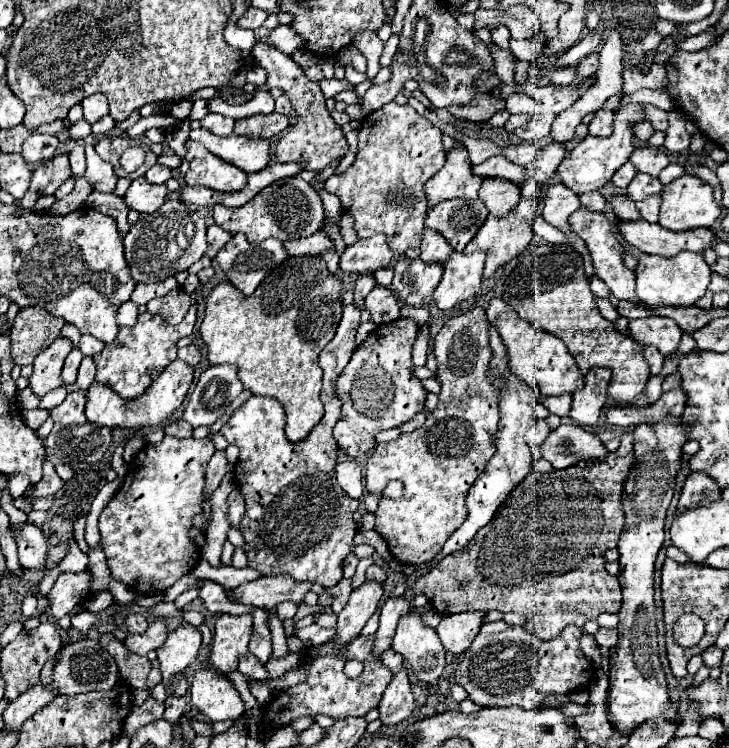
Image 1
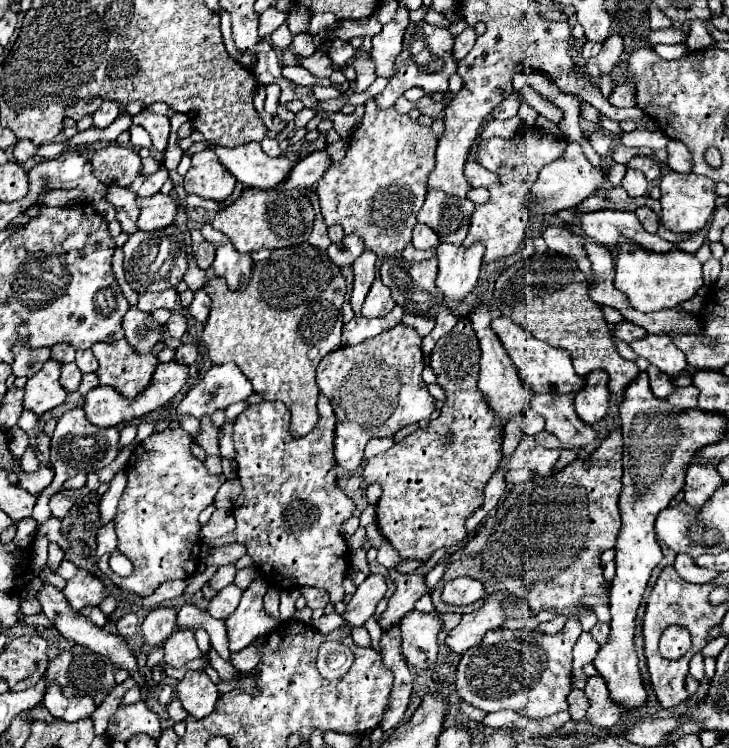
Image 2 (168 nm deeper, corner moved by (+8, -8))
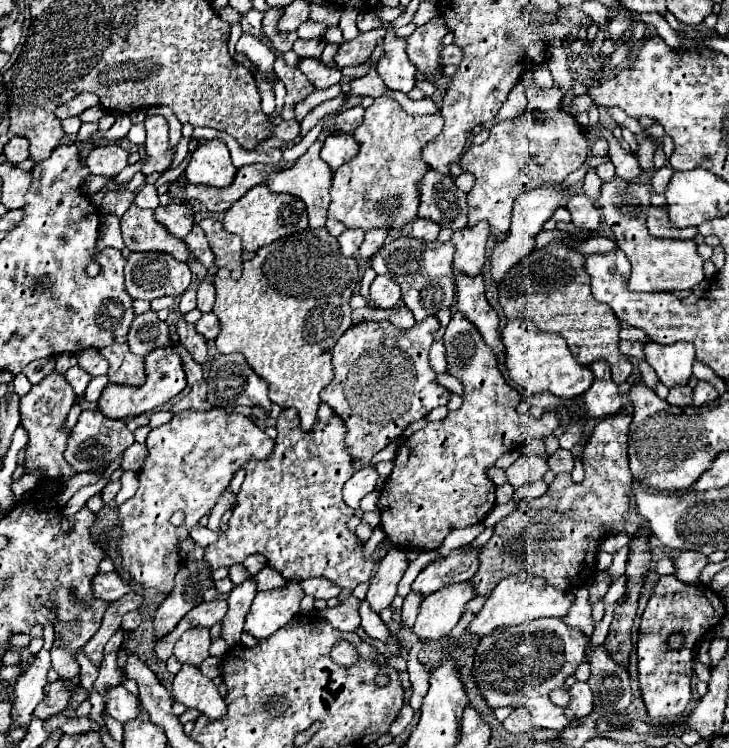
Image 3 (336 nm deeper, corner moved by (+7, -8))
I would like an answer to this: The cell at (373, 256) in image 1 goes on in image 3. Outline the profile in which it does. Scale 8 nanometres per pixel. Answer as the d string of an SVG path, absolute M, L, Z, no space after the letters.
M345 230L345 232L337 238L343 256L353 256L353 254L359 250L359 246L361 246L363 236L365 236L365 232L361 232L361 230Z

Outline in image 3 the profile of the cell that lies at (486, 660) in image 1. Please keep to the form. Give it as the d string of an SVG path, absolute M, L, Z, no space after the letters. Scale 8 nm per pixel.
M539 618L521 626L499 628L493 636L481 638L473 654L473 678L489 708L523 706L529 710L537 728L563 730L569 722L565 708L555 706L549 694L565 688L565 680L585 658L585 634L565 626L559 618Z

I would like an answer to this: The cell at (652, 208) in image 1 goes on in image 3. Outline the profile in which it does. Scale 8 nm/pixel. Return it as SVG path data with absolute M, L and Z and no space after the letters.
M649 206L647 210L647 228L655 238L693 238L697 234L697 228L685 228L685 232L673 228L667 214L657 206Z

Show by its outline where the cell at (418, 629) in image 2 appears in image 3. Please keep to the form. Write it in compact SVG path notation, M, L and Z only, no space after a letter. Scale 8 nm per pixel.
M459 582L423 598L415 626L411 628L421 640L439 640L461 618L465 604L473 598L471 582Z

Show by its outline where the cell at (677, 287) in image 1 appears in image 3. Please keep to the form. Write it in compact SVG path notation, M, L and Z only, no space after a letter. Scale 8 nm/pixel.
M615 178L601 188L599 206L603 210L603 220L613 230L619 250L623 250L631 262L627 288L633 292L675 292L701 284L705 280L703 260L697 254L697 244L693 240L659 240L647 232L645 218L651 204L649 198L651 186L645 182L625 184Z

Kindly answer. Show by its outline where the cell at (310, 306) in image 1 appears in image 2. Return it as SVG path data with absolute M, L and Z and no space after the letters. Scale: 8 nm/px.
M304 242L298 246L272 250L268 260L256 262L252 266L252 278L244 290L230 290L224 278L214 276L204 286L204 292L212 300L210 316L202 334L210 360L214 364L236 362L252 382L256 394L264 396L264 400L284 402L292 412L290 432L294 438L312 432L318 422L316 368L328 352L340 348L340 334L344 324L342 304L346 298L346 278L342 274L342 268L336 268L336 264L328 260L326 250L312 248L308 242Z

